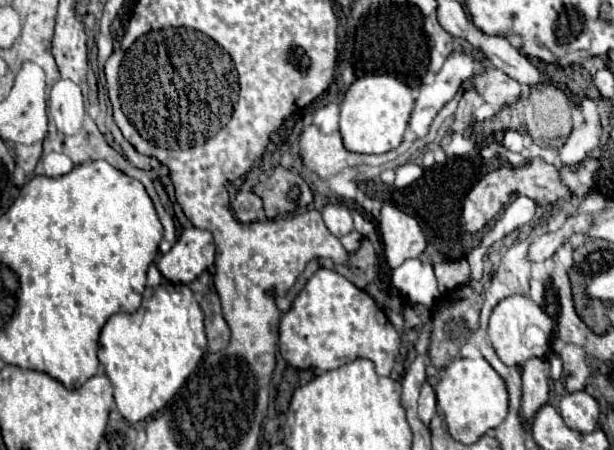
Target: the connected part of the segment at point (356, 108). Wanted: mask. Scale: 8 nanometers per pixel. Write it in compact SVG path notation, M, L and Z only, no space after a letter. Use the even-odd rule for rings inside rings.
M374 74L358 78L346 92L344 102L340 106L340 132L344 146L350 152L362 154L384 154L400 146L410 114L414 108L412 90L396 80L394 76Z

